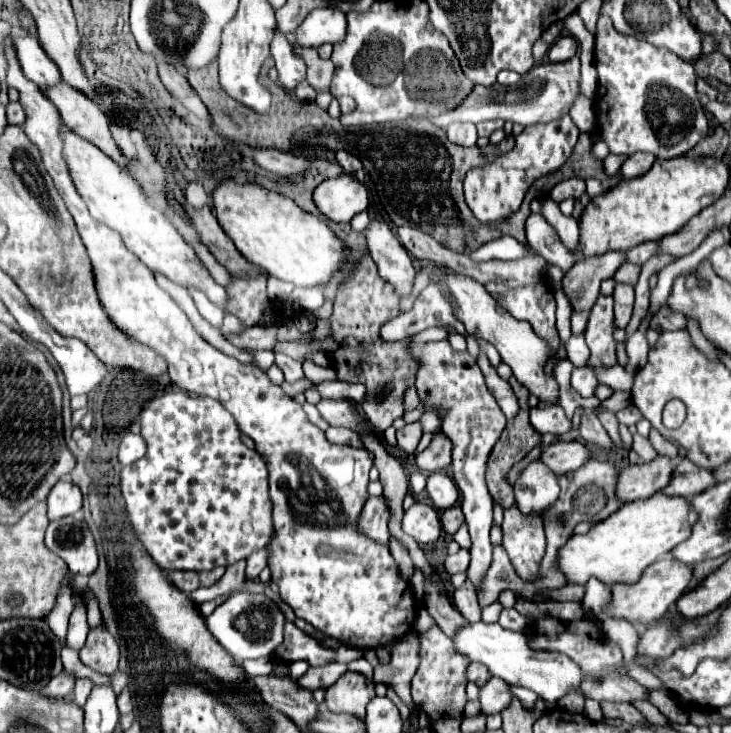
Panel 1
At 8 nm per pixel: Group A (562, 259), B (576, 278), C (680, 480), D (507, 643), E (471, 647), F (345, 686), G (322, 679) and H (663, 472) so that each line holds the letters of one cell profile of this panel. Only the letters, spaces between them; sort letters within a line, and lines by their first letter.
A
B
C
D E
F
G
H

